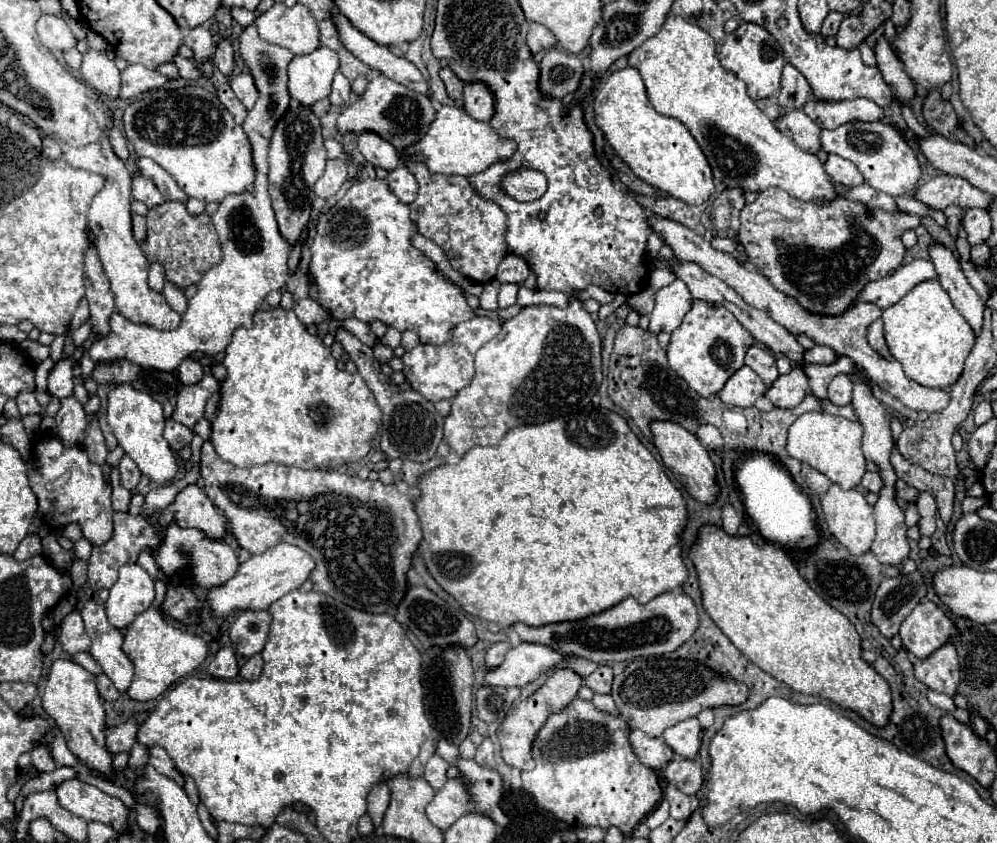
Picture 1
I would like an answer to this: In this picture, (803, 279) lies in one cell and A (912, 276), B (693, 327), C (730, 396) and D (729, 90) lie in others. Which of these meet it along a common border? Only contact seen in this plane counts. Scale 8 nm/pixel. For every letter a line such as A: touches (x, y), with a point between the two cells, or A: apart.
A: touches (875, 280)
B: apart
C: apart
D: touches (797, 198)

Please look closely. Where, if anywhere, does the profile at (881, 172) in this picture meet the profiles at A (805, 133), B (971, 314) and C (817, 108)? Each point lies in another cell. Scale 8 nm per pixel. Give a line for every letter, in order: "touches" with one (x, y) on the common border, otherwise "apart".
A: touches (819, 138)
B: apart
C: touches (849, 122)

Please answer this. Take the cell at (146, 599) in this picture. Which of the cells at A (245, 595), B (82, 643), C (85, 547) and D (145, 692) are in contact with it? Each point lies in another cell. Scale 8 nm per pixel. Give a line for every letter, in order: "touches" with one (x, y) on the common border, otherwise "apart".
A: apart
B: apart
C: apart
D: touches (135, 617)

